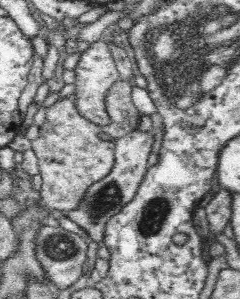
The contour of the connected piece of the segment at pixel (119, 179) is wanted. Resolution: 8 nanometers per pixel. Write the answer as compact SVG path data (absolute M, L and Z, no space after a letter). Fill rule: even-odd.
M135 128L129 134L118 138L114 146L114 167L111 172L98 183L90 186L83 199L83 206L79 207L79 210L67 211L67 217L86 231L89 240L94 241L97 245L104 242L107 222L135 196L135 192L149 168L147 159L151 154L154 135L152 128L147 131Z

